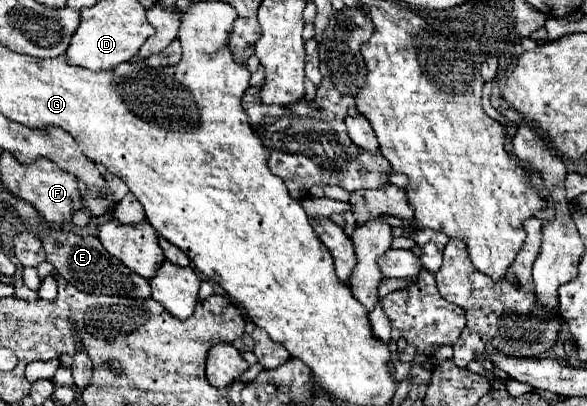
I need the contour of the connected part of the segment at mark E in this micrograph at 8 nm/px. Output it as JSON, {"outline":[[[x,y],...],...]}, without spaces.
{"outline":[[[47,229],[41,235],[41,241],[47,253],[47,261],[55,267],[59,277],[71,281],[77,289],[83,289],[85,293],[95,293],[95,295],[121,295],[121,297],[139,297],[139,299],[151,297],[149,281],[145,281],[141,275],[133,273],[121,261],[109,255],[103,249],[103,245],[97,241],[97,237],[79,237],[71,231]]]}

